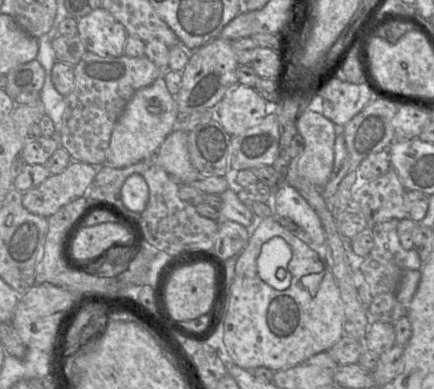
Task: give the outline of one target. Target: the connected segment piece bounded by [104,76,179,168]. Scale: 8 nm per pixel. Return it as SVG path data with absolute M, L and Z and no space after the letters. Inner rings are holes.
M162 76L139 89L114 124L104 165L113 168L128 167L156 153L174 130L178 117L179 109L175 96L168 91Z

